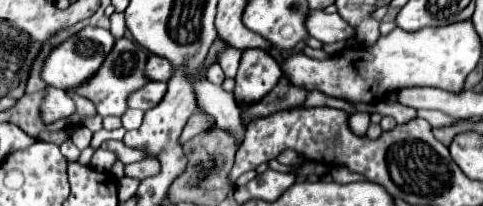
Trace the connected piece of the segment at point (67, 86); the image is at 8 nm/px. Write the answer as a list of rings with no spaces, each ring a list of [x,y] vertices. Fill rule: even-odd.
[[[87,26],[77,36],[69,38],[67,42],[57,46],[49,54],[41,76],[49,86],[61,88],[65,92],[73,90],[73,88],[79,88],[81,84],[85,84],[85,80],[89,80],[89,76],[93,76],[93,72],[97,72],[97,68],[101,68],[101,64],[105,62],[105,56],[113,50],[113,44],[115,44],[115,38],[109,30]]]

